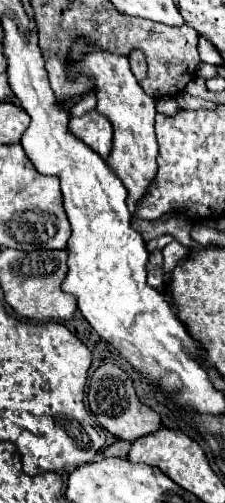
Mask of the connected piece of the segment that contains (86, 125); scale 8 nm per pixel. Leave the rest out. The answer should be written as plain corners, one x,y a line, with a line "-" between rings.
90,111
82,117
72,117
68,123
70,133
78,135
90,149
94,149
102,159
112,151
112,125
104,115

